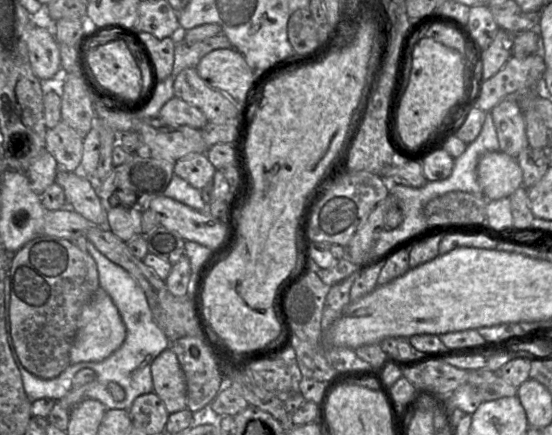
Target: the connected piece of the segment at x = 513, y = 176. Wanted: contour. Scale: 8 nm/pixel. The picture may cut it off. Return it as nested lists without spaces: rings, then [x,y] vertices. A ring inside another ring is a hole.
[[[501,151],[486,153],[480,158],[477,179],[488,201],[510,197],[523,186],[522,170],[517,160]]]

